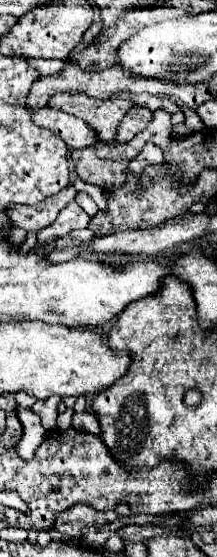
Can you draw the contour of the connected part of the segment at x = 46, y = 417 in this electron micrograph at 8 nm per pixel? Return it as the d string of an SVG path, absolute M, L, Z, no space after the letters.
M51 396L47 400L37 400L33 406L33 412L41 416L41 424L45 430L53 430L55 428L55 420L57 420L57 406L59 406L61 398L59 396Z

